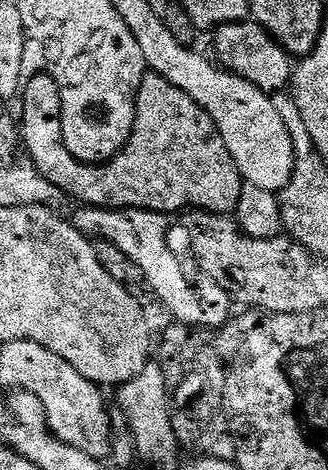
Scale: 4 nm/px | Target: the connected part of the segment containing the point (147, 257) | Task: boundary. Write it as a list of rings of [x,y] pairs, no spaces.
[[[87,206],[78,211],[71,218],[73,227],[90,240],[102,238],[110,242],[123,257],[130,258],[141,269],[154,296],[169,309],[173,322],[217,330],[234,317],[235,303],[226,290],[208,280],[201,280],[198,286],[193,286],[192,280],[185,275],[176,252],[169,247],[170,219],[166,215],[153,210],[100,210],[97,206]]]

